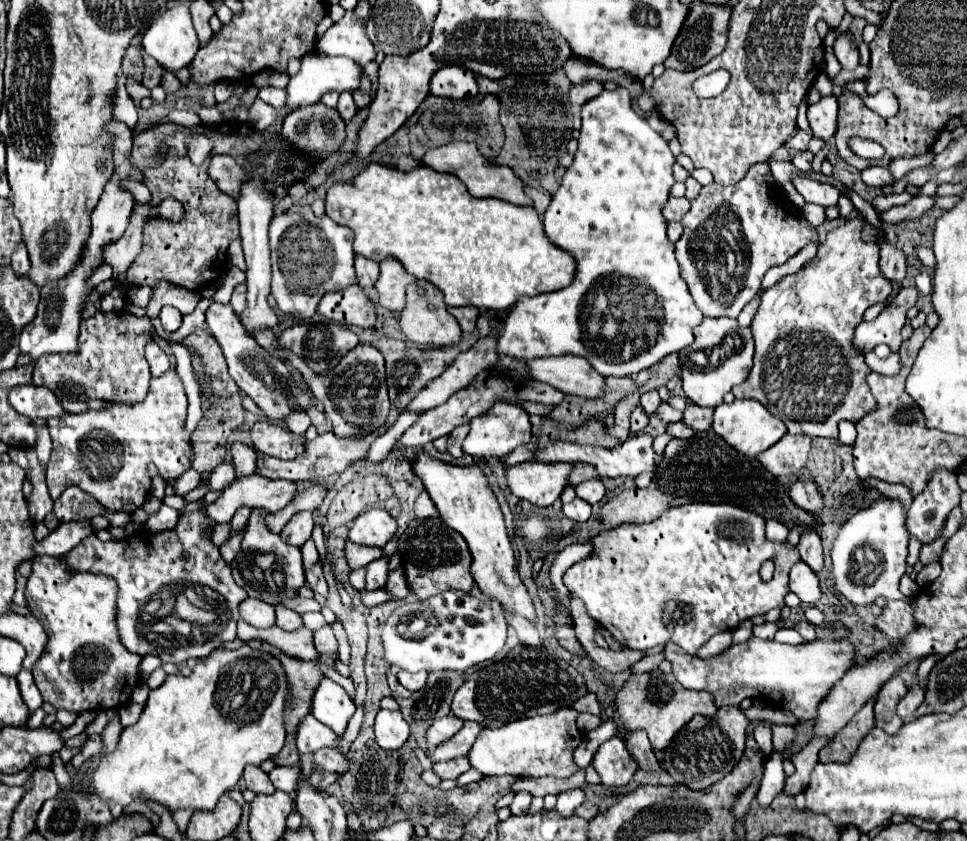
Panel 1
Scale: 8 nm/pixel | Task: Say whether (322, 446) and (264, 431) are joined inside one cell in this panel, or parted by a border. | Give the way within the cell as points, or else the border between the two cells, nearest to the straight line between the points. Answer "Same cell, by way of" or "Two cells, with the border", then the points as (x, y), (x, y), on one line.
Two cells, with the border (257, 453), (263, 452), (264, 454), (280, 458), (280, 460), (294, 460), (296, 456), (304, 452), (303, 439)

